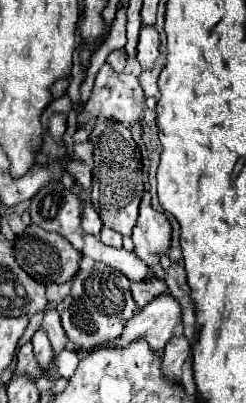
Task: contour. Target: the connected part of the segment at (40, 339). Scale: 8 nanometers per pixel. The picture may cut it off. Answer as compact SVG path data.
M36 331L36 335L32 337L32 345L34 345L34 357L38 357L38 365L42 367L42 375L48 375L48 367L52 363L52 347L50 341L46 337L44 331Z

